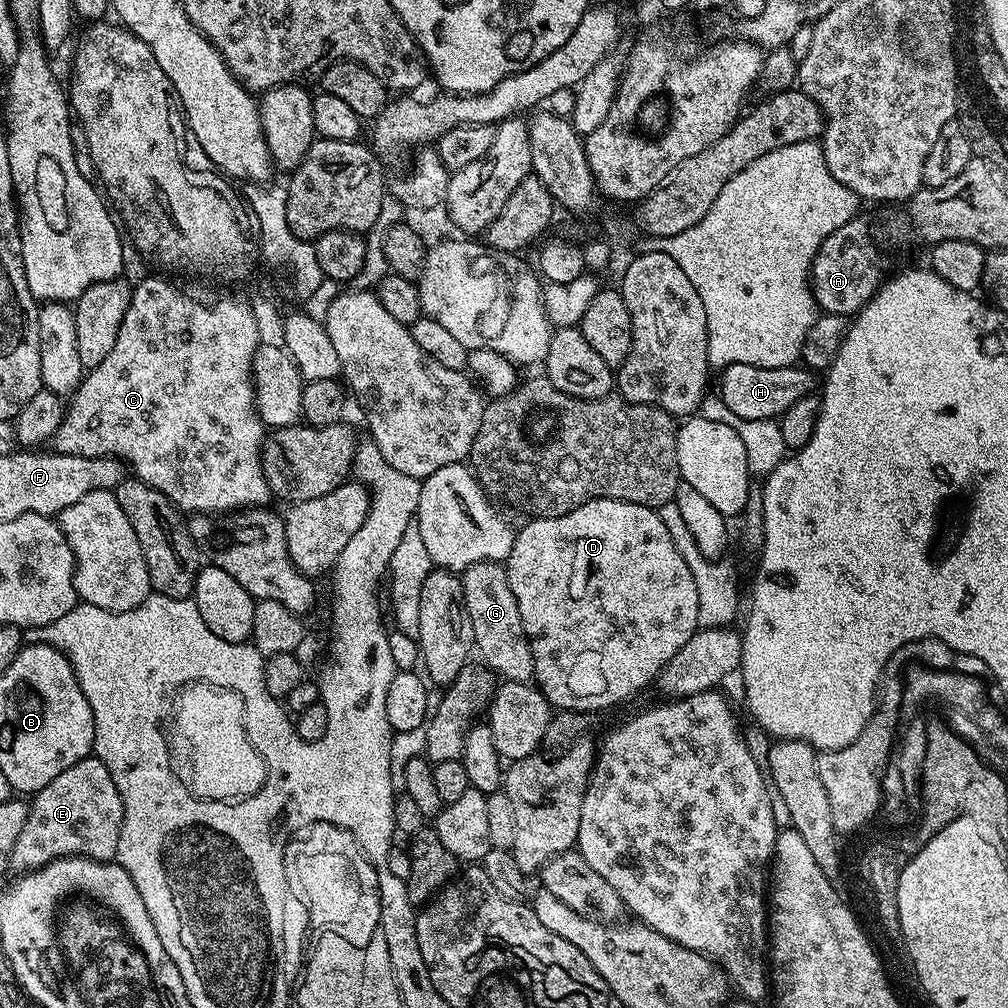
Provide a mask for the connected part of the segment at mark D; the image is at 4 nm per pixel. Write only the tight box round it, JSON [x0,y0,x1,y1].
[506,500,700,712]

